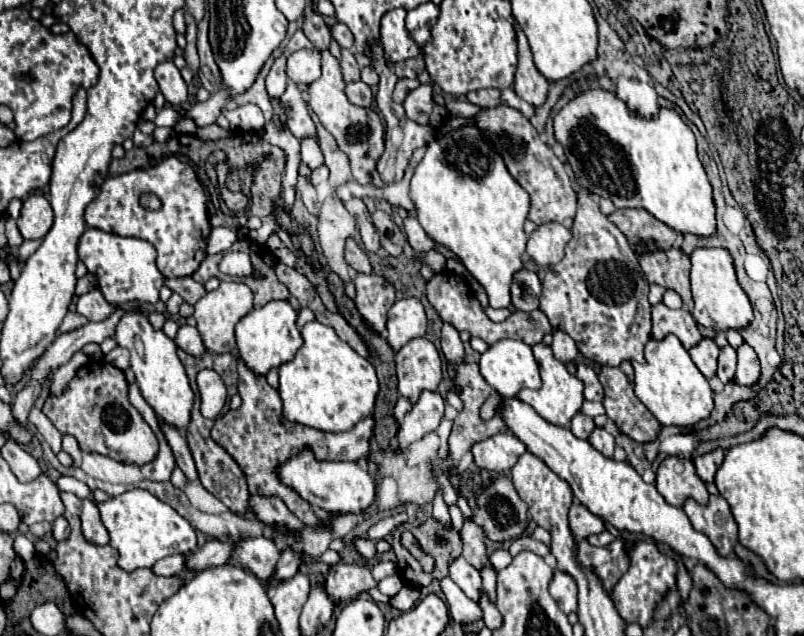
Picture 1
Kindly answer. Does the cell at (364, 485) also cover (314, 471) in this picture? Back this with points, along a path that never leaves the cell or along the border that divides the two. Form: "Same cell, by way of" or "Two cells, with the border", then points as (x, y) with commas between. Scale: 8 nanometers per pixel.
Same cell, by way of (364, 482), (332, 476)

